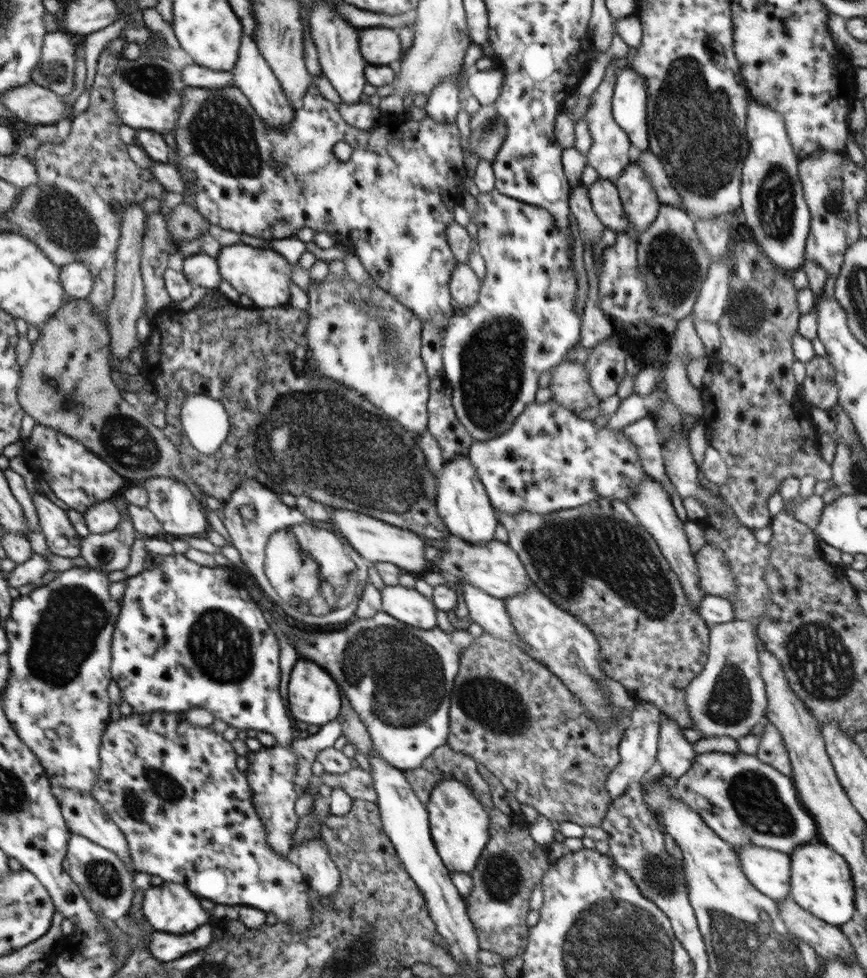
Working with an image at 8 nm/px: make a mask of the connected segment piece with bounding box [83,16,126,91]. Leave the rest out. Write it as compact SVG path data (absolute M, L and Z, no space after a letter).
M123 16L114 21L113 24L110 24L110 26L86 35L83 54L87 73L84 84L88 91L91 91L92 84L94 83L100 53L109 42L119 37L125 25L126 16Z

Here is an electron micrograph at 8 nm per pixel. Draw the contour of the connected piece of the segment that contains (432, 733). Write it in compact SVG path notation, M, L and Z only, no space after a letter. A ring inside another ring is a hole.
M380 610L372 618L355 617L336 632L308 634L294 630L294 636L298 638L296 651L302 654L301 658L308 658L320 665L342 688L344 696L367 728L373 750L388 764L402 771L415 769L422 766L422 762L436 748L446 745L450 724L449 704L459 671L459 657L476 638L467 629L452 630L449 634L448 628L440 626L424 630L404 624Z

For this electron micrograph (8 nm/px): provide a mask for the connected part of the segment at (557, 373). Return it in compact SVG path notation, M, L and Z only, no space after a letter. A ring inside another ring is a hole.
M565 361L551 368L550 383L547 386L552 392L552 401L558 402L558 405L564 406L564 409L572 410L576 417L584 420L594 420L600 416L600 403L602 399L596 397L591 384L588 382L588 373L585 364Z

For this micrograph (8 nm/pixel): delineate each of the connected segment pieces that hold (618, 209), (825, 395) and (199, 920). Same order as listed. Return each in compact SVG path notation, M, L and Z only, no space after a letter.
M598 179L588 189L590 205L602 224L616 233L623 232L632 235L628 217L620 201L620 194L613 181Z
M815 356L805 363L805 379L800 383L811 406L834 411L838 405L838 387L833 364L826 356Z
M163 882L159 887L151 886L144 894L142 911L154 931L186 935L203 927L210 920L210 912L200 906L200 900L188 886L178 882Z

